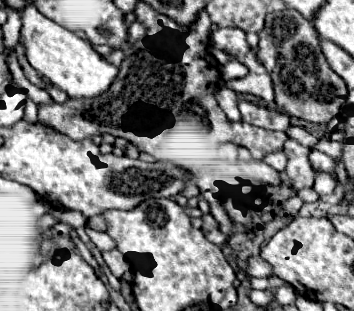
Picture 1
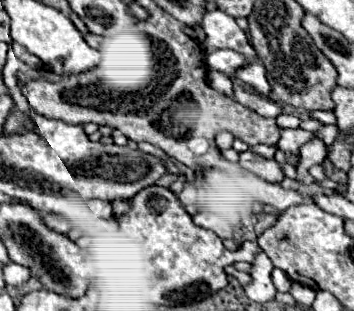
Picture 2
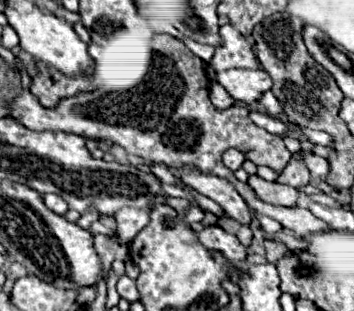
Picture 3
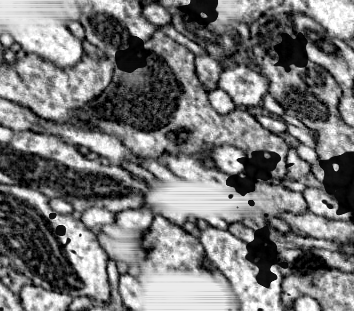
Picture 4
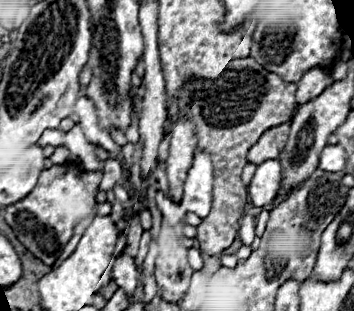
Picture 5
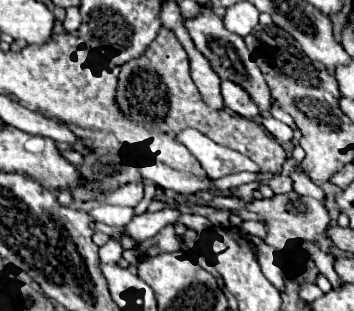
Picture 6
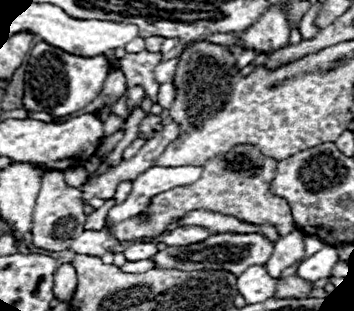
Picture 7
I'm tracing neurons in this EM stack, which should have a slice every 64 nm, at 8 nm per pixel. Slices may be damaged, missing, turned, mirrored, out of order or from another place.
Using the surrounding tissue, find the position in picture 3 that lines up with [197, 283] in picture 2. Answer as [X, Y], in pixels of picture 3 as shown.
[202, 299]

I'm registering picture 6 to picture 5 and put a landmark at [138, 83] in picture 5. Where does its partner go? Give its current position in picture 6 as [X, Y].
[89, 156]

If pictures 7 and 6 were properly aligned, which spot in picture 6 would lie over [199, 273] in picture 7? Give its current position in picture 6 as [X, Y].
[261, 71]

